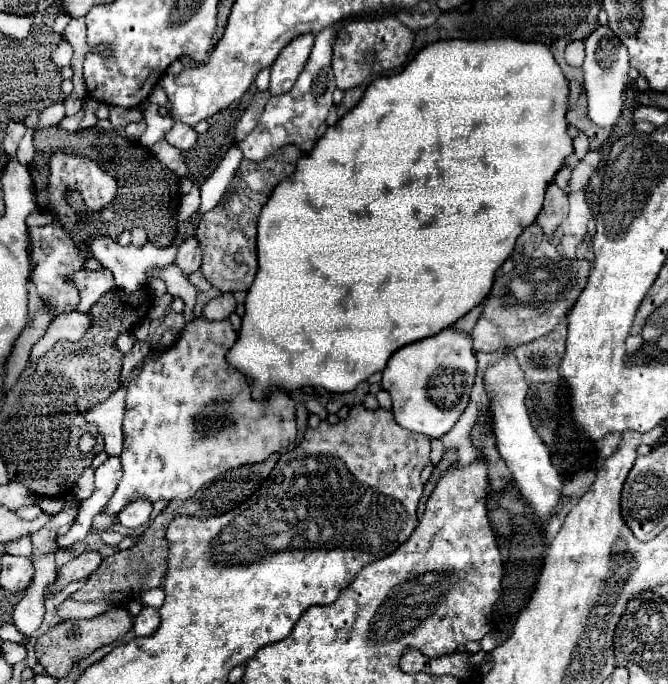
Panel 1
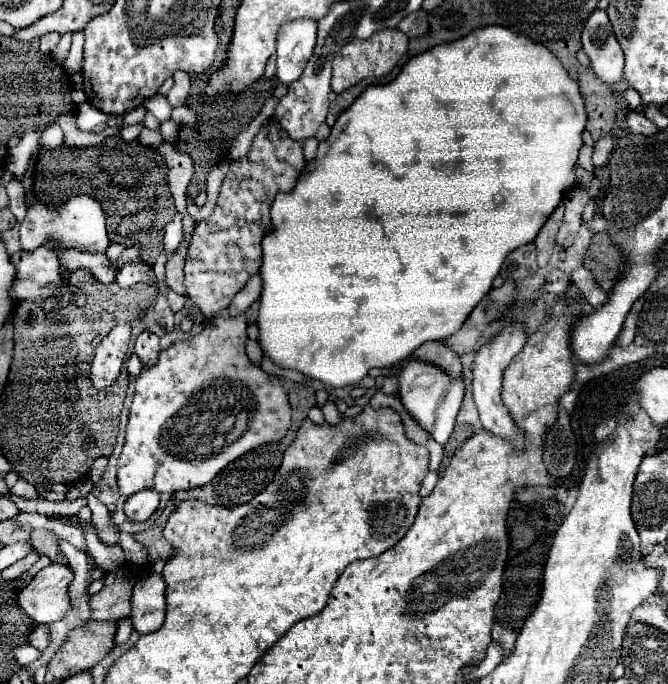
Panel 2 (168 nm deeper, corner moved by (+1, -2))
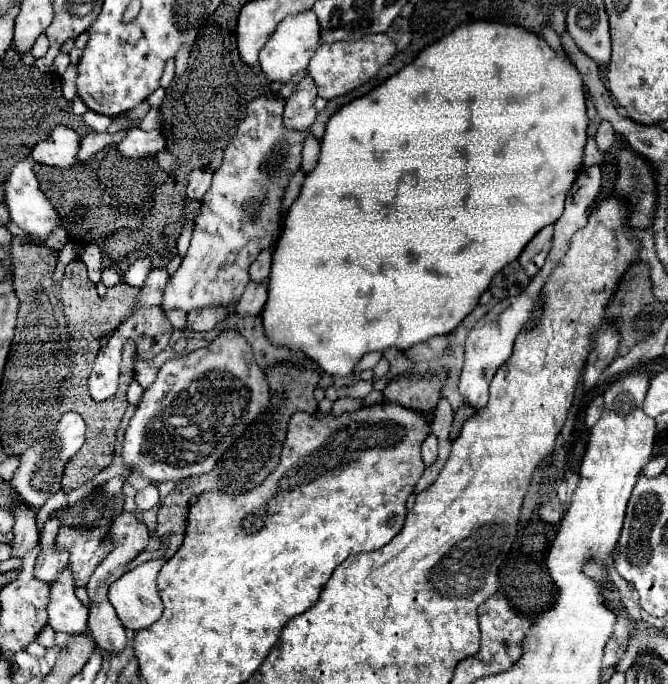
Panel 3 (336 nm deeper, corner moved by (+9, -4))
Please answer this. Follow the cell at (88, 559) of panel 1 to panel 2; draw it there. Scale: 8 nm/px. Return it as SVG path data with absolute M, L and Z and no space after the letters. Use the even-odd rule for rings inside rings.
M48 564L32 582L18 592L18 606L32 618L34 624L50 624L62 620L70 610L66 598L72 570L64 564Z

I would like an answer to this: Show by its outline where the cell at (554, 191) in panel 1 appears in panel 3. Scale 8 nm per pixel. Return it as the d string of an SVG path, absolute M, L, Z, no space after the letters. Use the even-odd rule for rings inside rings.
M554 224L542 228L522 250L518 260L520 260L522 268L528 272L528 276L534 276L544 266L544 260L550 252L550 244L552 244L552 232L554 232Z

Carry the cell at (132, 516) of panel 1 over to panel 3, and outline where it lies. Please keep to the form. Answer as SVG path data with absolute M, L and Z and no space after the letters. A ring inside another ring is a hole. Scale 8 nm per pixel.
M150 484L150 486L146 486L144 490L140 490L138 494L136 494L136 508L140 510L140 512L146 512L146 510L150 510L150 508L154 508L158 502L160 502L160 498L158 498L158 488L154 486L154 484Z

